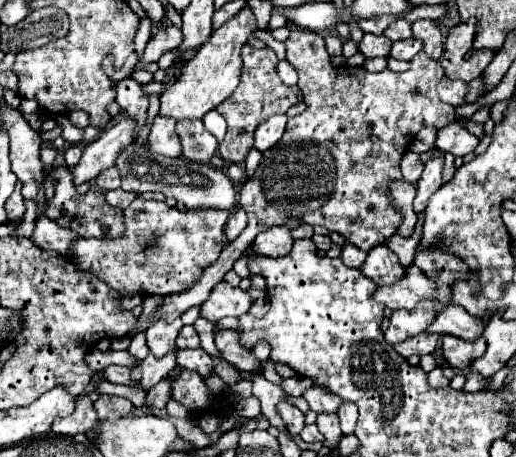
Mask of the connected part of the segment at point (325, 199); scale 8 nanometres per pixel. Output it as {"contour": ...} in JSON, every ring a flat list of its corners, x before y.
{"contour":[[292,29,284,45,286,45,286,59,290,61,290,65,296,69,300,77,298,89,304,95,306,109,294,119,288,119,282,139,272,149,264,151,256,173,242,185,240,207,244,207,244,211,248,213,246,229,222,249,214,265,204,269,198,283,194,283,184,293,170,295,164,301,160,315,156,319,144,321,140,327,136,327,136,331,146,331,158,319,172,321,174,317,182,315,186,309,194,305,202,305,210,297,210,291,214,289,214,285,220,283,224,275,232,269,234,261,244,253,246,247,252,245,254,237,268,227,286,225,292,229,302,223,308,223,312,227,320,225,320,227,326,227,328,231,342,233,346,241,354,243,362,251,370,251,378,243,384,243,390,235,396,233,402,221,400,211,392,205,388,197,388,181,402,177,400,173,402,155,408,151,416,133,422,127,440,129,456,119,454,107,448,103,442,103,436,93,436,85,444,77,444,69,438,61,432,61,432,57,428,57,428,53,424,51,420,51,410,61,410,69,404,73,394,73,390,69,380,71,380,73,370,73,364,67,348,67,348,65,334,67,326,57,324,39,320,33]]}

